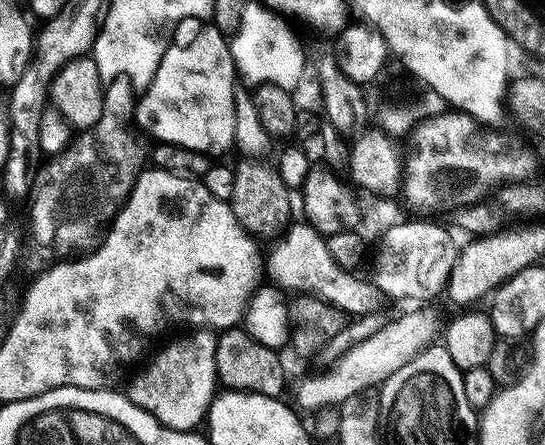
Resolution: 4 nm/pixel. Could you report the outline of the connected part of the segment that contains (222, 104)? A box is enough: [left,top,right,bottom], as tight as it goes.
[135,26,239,154]

